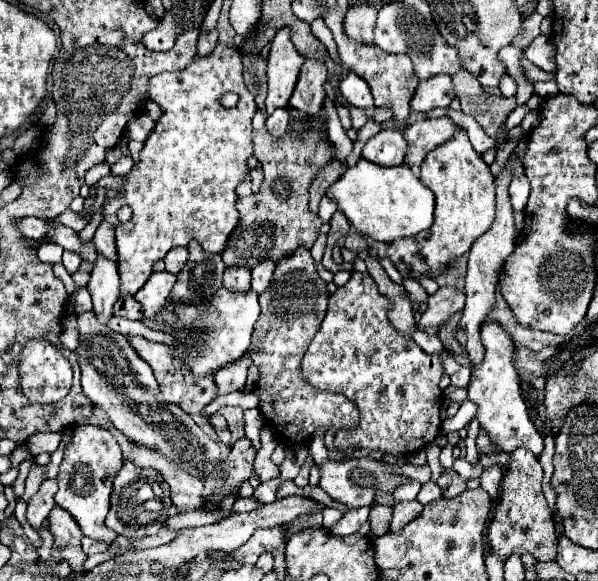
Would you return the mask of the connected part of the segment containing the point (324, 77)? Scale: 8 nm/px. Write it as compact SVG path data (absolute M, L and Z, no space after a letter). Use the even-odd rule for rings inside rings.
M304 57L298 85L290 97L290 105L302 113L316 115L324 103L324 83L328 81L328 67L316 59Z

